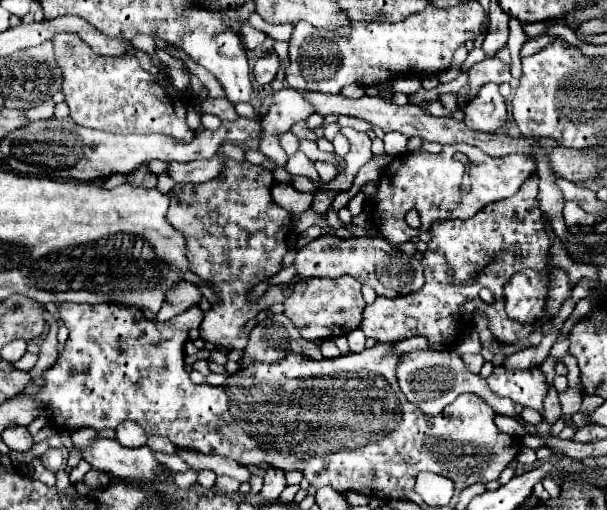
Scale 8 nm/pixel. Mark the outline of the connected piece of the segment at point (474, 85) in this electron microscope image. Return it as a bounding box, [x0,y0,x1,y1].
[468,57,510,99]

